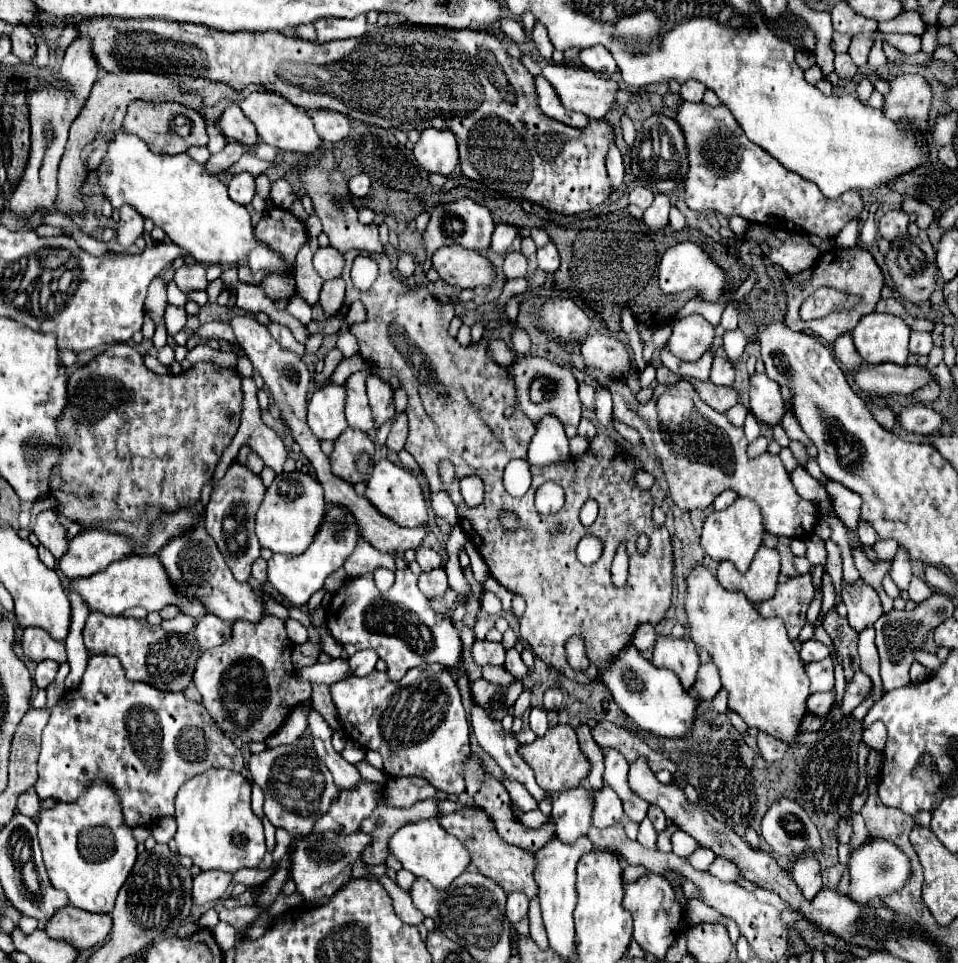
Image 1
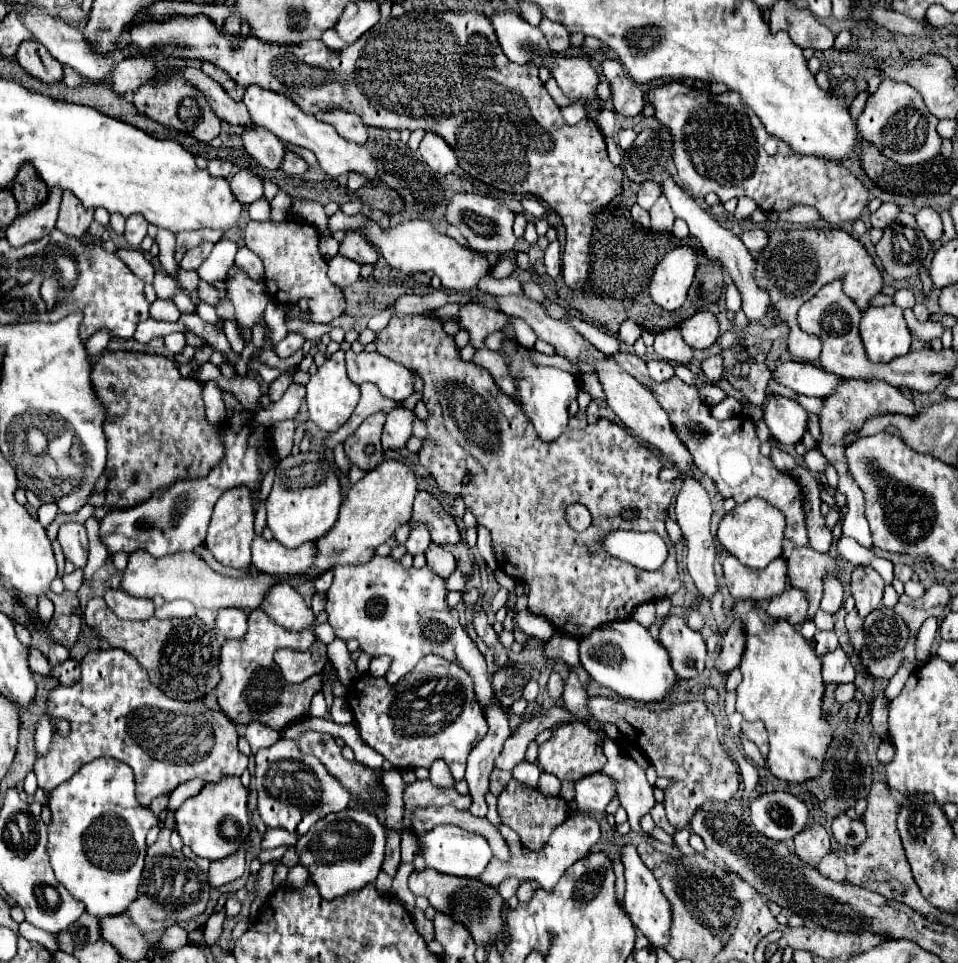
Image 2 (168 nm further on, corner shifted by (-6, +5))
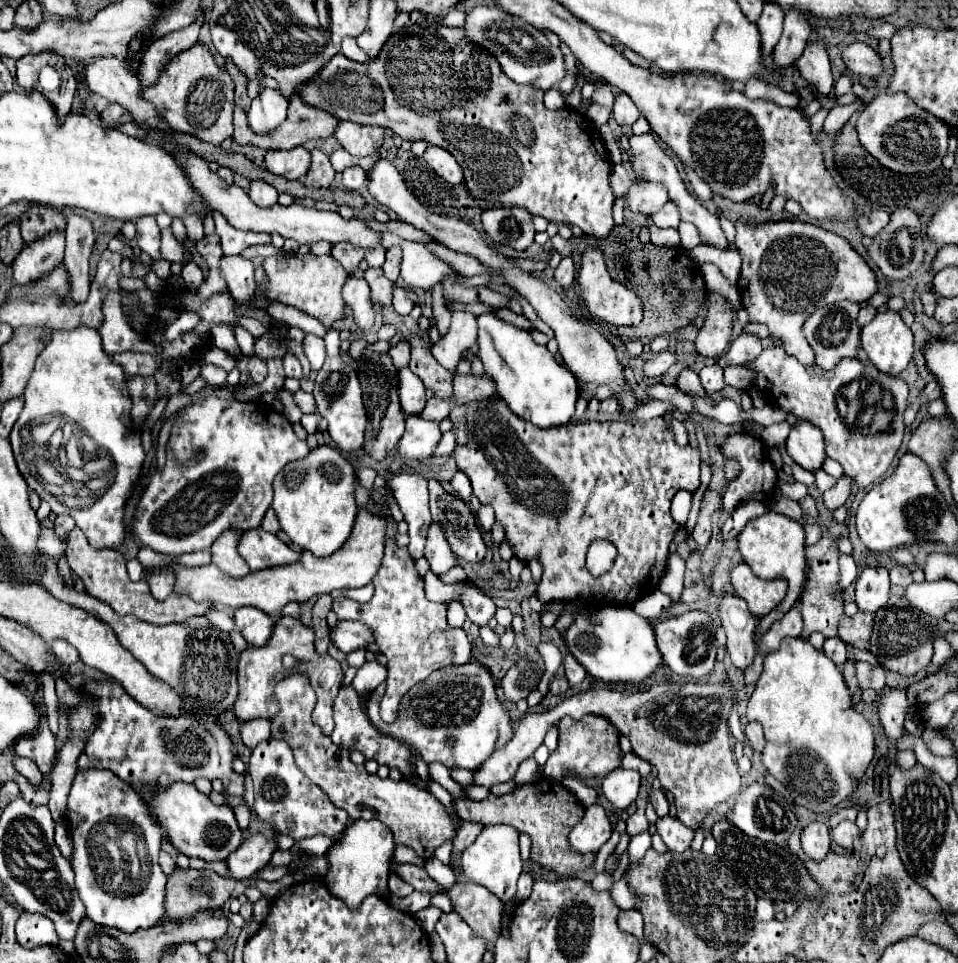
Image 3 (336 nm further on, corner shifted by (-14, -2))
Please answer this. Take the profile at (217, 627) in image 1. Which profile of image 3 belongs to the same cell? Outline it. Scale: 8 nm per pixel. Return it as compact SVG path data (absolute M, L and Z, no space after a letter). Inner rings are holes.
M256 607L236 609L234 621L242 637L248 641L248 645L258 645L258 647L268 641L268 635L272 633L272 623L274 623L272 617L258 611Z

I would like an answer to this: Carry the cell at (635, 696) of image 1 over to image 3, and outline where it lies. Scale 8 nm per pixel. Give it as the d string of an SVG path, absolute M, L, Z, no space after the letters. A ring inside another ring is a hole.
M606 605L596 611L582 611L564 635L570 653L578 659L578 663L582 663L590 675L606 683L640 685L648 681L664 663L652 625L646 619L640 619L640 615L636 615L630 607Z

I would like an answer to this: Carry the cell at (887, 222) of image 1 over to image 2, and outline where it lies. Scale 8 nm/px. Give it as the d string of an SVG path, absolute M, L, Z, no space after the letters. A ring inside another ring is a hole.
M882 204L872 216L870 216L870 224L872 228L886 228L892 220L896 220L896 214L900 212L900 208L896 204Z

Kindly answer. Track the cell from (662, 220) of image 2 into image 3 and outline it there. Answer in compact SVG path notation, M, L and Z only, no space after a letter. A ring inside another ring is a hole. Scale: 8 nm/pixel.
M668 201L658 213L654 213L652 219L654 219L656 227L662 227L662 229L668 229L668 227L676 229L678 223L680 223L680 217L678 217L678 211L676 211L676 205L674 205L672 201Z

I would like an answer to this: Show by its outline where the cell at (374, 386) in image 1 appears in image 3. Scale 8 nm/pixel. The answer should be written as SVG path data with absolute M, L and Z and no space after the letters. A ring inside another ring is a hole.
M408 367L398 369L398 397L400 397L400 407L406 415L414 415L422 411L426 403L422 379L414 375Z

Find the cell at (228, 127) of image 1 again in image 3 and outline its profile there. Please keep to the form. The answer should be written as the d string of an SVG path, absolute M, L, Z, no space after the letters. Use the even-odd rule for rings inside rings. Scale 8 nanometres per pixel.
M294 147L294 149L270 149L266 151L264 157L264 167L280 175L284 179L298 179L306 175L310 165L310 153L304 147Z

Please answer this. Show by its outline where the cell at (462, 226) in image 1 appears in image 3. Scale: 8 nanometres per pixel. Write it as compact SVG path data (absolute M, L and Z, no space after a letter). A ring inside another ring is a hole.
M492 207L482 211L484 233L498 245L524 251L534 241L532 215L524 207Z

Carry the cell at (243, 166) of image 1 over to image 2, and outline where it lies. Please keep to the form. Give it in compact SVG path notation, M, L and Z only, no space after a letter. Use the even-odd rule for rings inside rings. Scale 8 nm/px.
M286 152L286 158L284 158L280 168L284 172L288 172L288 174L304 174L308 170L308 164L306 164L306 160L302 156L298 156L294 152Z

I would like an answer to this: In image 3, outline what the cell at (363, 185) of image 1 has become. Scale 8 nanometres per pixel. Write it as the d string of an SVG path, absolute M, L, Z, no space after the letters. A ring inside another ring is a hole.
M348 167L342 173L342 183L348 191L358 191L366 181L366 171L362 167Z

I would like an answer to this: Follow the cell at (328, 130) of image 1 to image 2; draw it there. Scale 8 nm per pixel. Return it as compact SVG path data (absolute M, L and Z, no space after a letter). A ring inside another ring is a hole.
M334 110L334 112L324 112L320 116L320 120L326 120L328 124L332 124L336 128L336 132L350 142L364 144L368 140L368 126L364 126L360 116L356 116L356 114Z

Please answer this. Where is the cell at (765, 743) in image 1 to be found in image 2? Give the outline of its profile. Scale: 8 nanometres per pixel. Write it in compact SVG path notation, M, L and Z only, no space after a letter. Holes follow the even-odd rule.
M742 722L742 732L750 742L754 742L758 746L760 754L766 758L766 754L768 754L768 732L766 732L764 724L762 722Z

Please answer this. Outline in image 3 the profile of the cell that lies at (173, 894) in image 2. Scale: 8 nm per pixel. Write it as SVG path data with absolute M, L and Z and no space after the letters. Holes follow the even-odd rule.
M176 865L174 873L168 875L168 885L166 885L166 903L164 903L166 917L172 921L182 921L202 911L216 911L230 899L232 891L234 891L234 879L218 877L218 873L208 869L182 869Z

